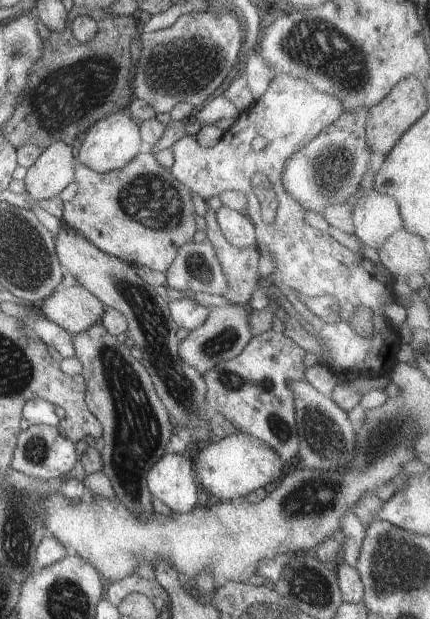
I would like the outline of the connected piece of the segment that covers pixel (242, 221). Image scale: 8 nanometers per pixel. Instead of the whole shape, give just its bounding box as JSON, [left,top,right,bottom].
[215,206,256,247]

